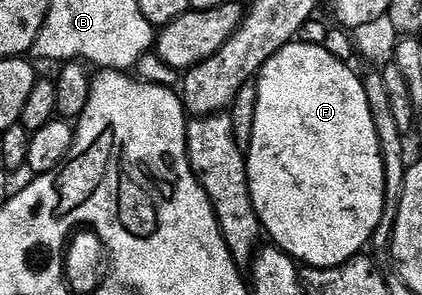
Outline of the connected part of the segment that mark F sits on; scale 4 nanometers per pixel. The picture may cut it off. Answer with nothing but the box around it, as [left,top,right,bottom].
[246,41,386,267]

